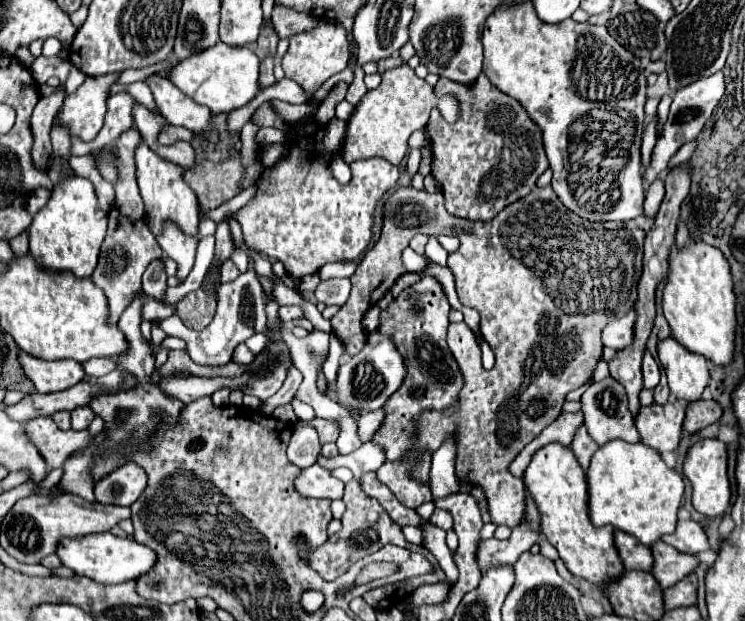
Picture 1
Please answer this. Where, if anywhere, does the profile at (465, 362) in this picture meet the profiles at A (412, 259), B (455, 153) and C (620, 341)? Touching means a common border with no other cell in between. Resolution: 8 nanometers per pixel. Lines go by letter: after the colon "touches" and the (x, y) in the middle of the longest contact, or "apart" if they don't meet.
A: touches (402, 261)
B: touches (479, 220)
C: touches (612, 321)

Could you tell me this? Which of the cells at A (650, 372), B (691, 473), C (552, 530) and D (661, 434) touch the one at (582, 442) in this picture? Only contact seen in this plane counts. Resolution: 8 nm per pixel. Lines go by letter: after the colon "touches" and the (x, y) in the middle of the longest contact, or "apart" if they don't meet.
A: apart
B: apart
C: touches (576, 458)
D: apart

